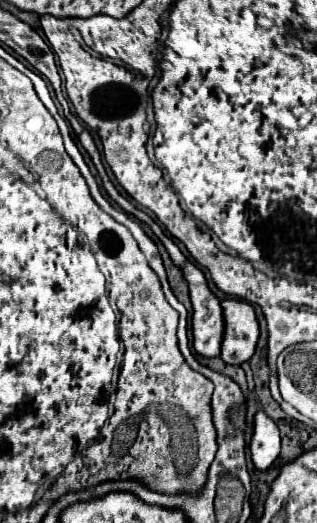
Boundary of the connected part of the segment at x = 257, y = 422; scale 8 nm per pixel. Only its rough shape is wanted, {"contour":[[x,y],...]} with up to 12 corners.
{"contour":[[260,409],[250,439],[252,463],[270,467],[280,455],[276,423]]}

